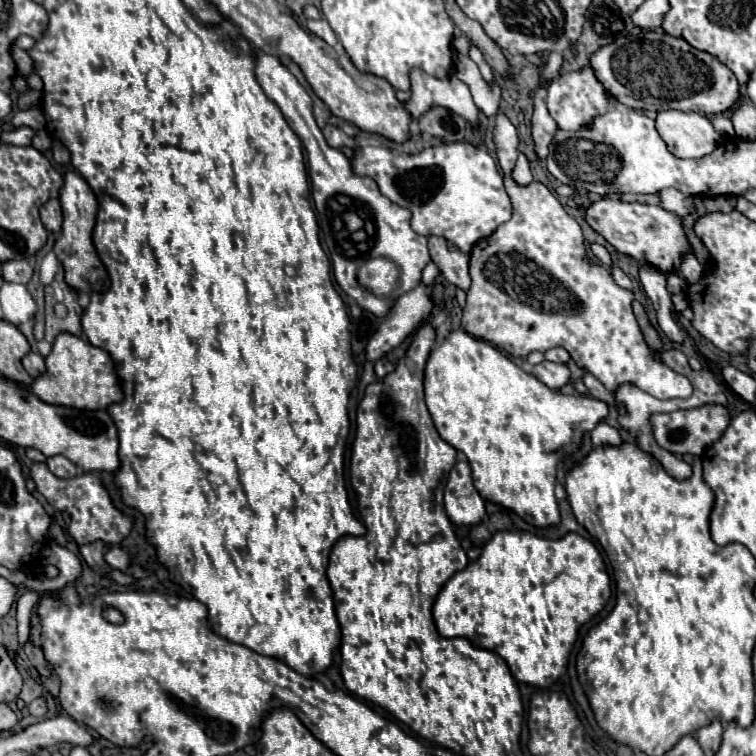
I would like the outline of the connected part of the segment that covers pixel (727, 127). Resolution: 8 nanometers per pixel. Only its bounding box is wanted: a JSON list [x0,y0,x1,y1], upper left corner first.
[712,116,735,137]

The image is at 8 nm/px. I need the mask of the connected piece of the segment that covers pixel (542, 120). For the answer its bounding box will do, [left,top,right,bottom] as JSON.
[531,96,557,160]

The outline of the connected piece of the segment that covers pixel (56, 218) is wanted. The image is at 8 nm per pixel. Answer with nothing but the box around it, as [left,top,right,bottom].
[41,200,63,232]

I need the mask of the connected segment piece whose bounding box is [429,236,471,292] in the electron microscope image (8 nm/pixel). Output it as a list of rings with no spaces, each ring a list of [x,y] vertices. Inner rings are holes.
[[[439,236],[429,238],[429,254],[431,260],[439,266],[443,276],[467,292],[471,288],[471,276],[469,276],[469,254],[461,250],[449,250],[447,240]]]

